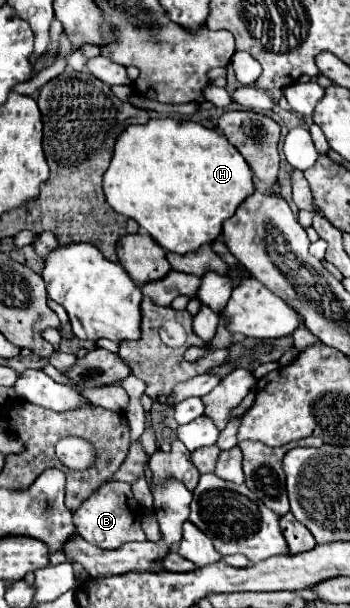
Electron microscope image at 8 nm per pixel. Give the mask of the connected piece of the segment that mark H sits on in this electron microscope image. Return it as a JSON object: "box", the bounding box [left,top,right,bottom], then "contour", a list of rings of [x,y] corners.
{"box":[102,117,254,253],"contour":[[[166,117],[150,119],[146,125],[130,125],[118,135],[110,167],[102,177],[102,189],[116,213],[132,217],[166,251],[190,253],[204,243],[212,243],[222,233],[224,219],[232,217],[236,207],[254,191],[254,181],[246,159],[234,151],[234,145],[224,135],[194,121]]]}

